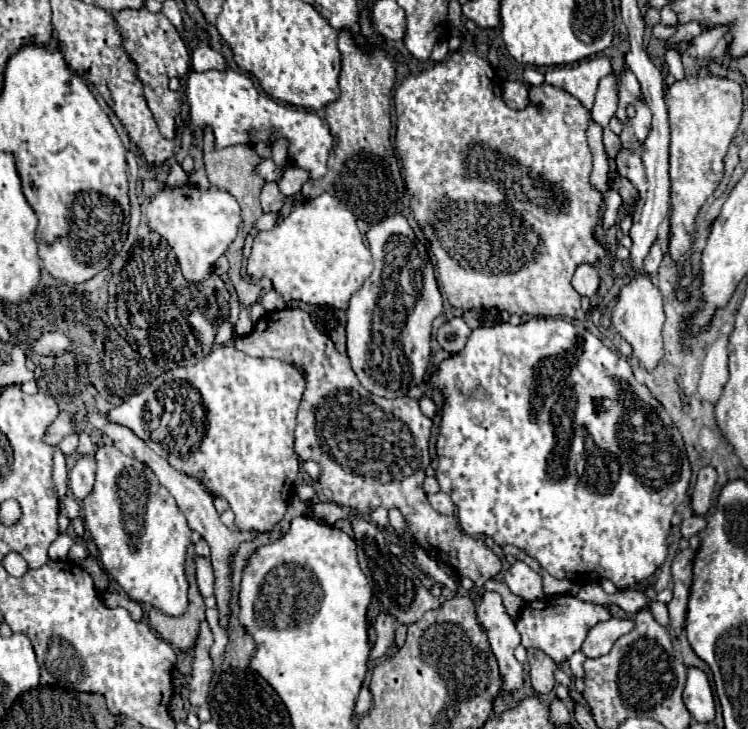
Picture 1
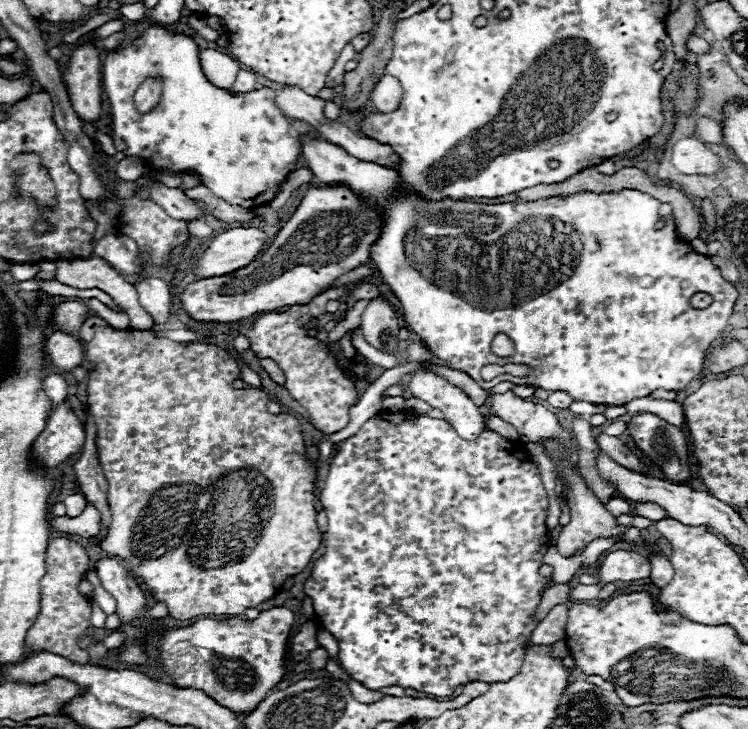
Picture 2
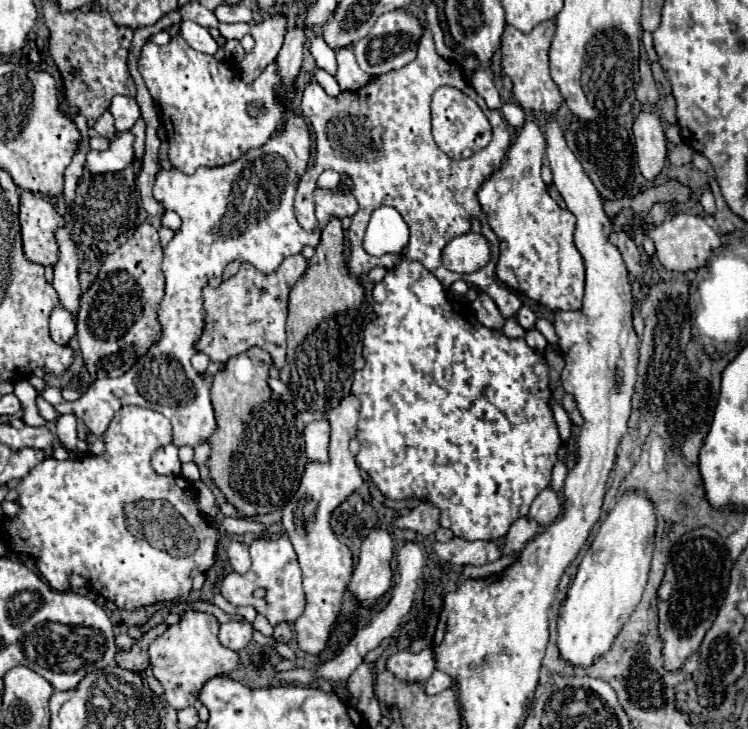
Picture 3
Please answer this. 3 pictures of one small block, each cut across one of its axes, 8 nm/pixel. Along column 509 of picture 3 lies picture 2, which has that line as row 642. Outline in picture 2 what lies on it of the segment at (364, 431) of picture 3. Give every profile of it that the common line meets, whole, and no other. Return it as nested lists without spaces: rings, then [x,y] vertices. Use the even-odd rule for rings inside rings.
[[[380,412],[354,436],[344,440],[330,462],[320,502],[328,518],[328,530],[324,534],[326,552],[316,560],[312,574],[304,584],[304,592],[312,598],[320,626],[338,640],[338,660],[352,680],[360,682],[368,690],[402,686],[434,696],[450,696],[458,686],[470,684],[472,680],[492,684],[510,680],[516,672],[520,672],[528,652],[528,640],[538,624],[534,614],[550,582],[550,578],[538,574],[542,556],[548,550],[548,496],[542,486],[538,466],[528,460],[520,442],[508,442],[490,430],[484,430],[476,440],[464,440],[446,420],[418,416],[412,412]]]

